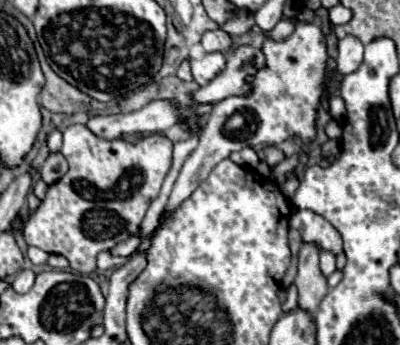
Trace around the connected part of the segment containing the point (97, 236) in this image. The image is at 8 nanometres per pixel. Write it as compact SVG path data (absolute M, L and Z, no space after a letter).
M72 125L64 131L64 145L60 151L70 169L68 173L48 187L46 199L24 223L24 241L28 245L40 247L46 253L64 255L72 267L82 275L96 271L96 257L100 251L112 249L120 243L120 237L130 237L138 231L150 203L158 197L164 177L172 165L172 141L164 135L150 135L138 143L128 143L124 139L106 141L96 137L86 125Z

